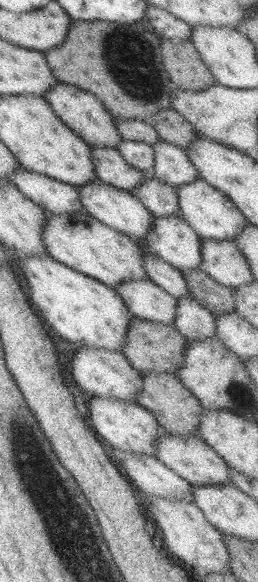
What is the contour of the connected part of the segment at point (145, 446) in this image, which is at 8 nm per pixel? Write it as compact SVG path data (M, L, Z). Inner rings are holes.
M92 396L88 398L88 418L90 426L104 438L112 448L119 452L129 452L129 454L147 454L153 456L153 442L161 433L161 426L155 417L147 409L139 406L136 402L123 402L123 400L107 400Z

